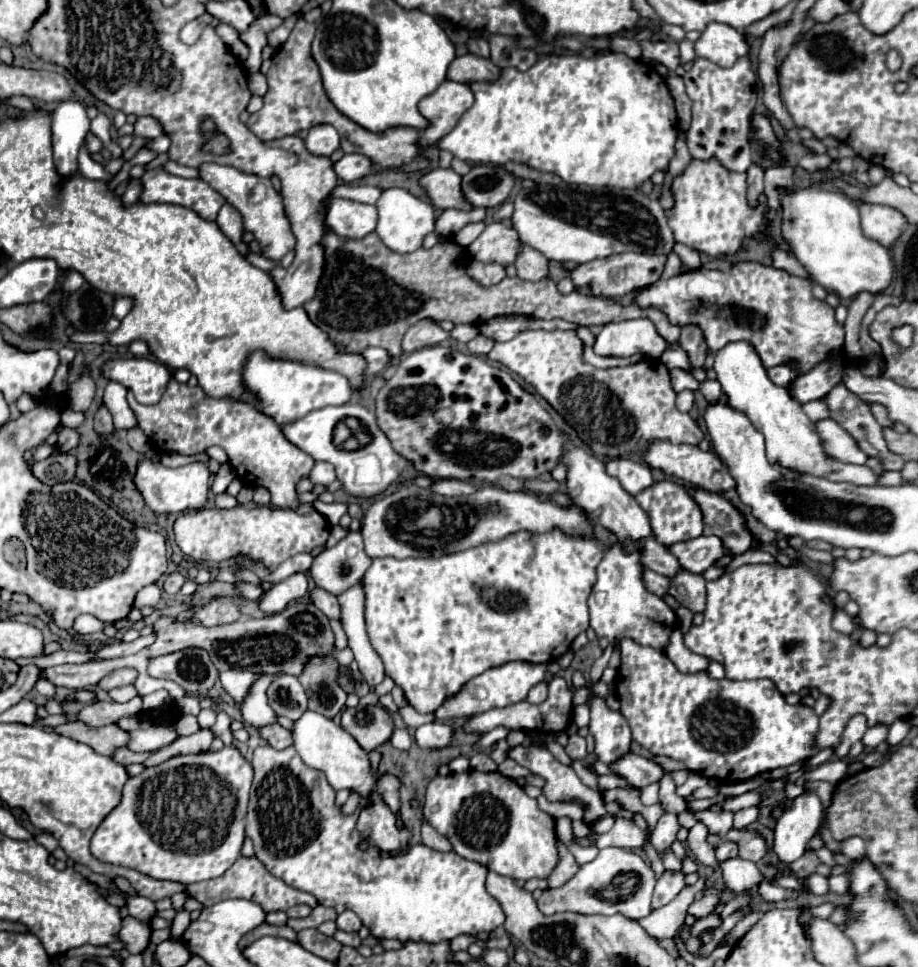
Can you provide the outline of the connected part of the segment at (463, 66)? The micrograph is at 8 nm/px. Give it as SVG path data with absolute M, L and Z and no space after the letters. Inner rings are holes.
M465 54L451 62L447 78L455 82L493 82L499 78L499 72L501 70L489 58Z

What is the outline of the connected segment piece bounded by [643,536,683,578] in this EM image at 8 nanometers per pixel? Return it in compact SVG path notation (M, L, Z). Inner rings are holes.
M653 536L647 538L647 542L643 542L643 562L647 562L649 570L669 578L677 576L683 570L679 560L667 550L667 546L659 544Z

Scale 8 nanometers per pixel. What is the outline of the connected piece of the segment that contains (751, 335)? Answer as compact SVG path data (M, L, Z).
M739 262L727 272L697 268L669 280L657 280L639 290L633 304L637 304L639 308L661 310L673 326L699 326L703 330L709 350L719 350L729 342L749 342L759 352L765 368L787 364L787 358L795 358L795 362L803 362L803 372L809 372L831 352L841 352L843 348L843 326L835 322L835 310L829 304L813 298L809 278L799 278L789 274L787 270L761 266L755 262Z

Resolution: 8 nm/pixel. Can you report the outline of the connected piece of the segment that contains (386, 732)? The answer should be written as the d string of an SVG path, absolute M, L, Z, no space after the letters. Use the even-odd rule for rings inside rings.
M383 706L347 708L341 714L341 726L367 752L387 744L391 740L393 732L395 732L393 718L391 718L391 714Z

